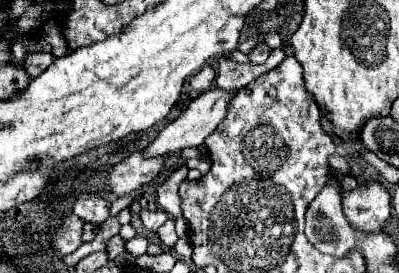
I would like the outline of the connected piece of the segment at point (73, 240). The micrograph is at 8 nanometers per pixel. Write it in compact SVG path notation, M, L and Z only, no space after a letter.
M67 215L61 231L53 235L55 253L59 257L73 253L81 245L81 231L83 231L83 219L79 219L77 215Z

